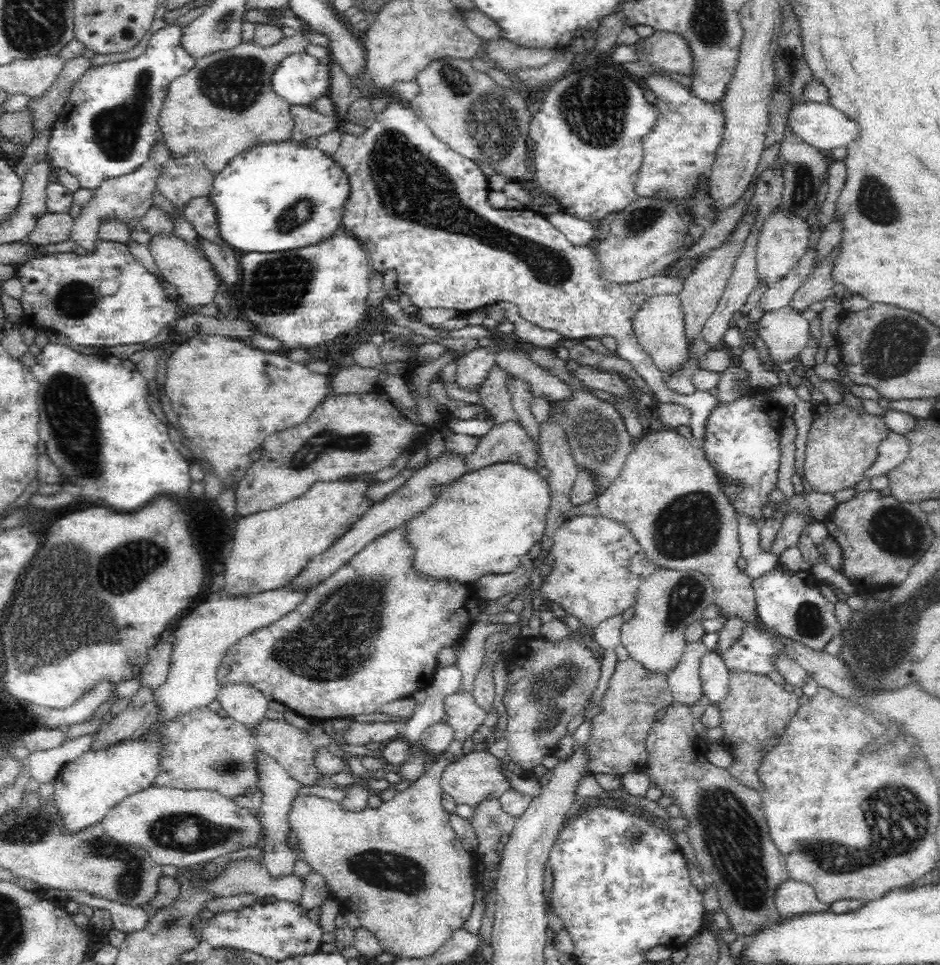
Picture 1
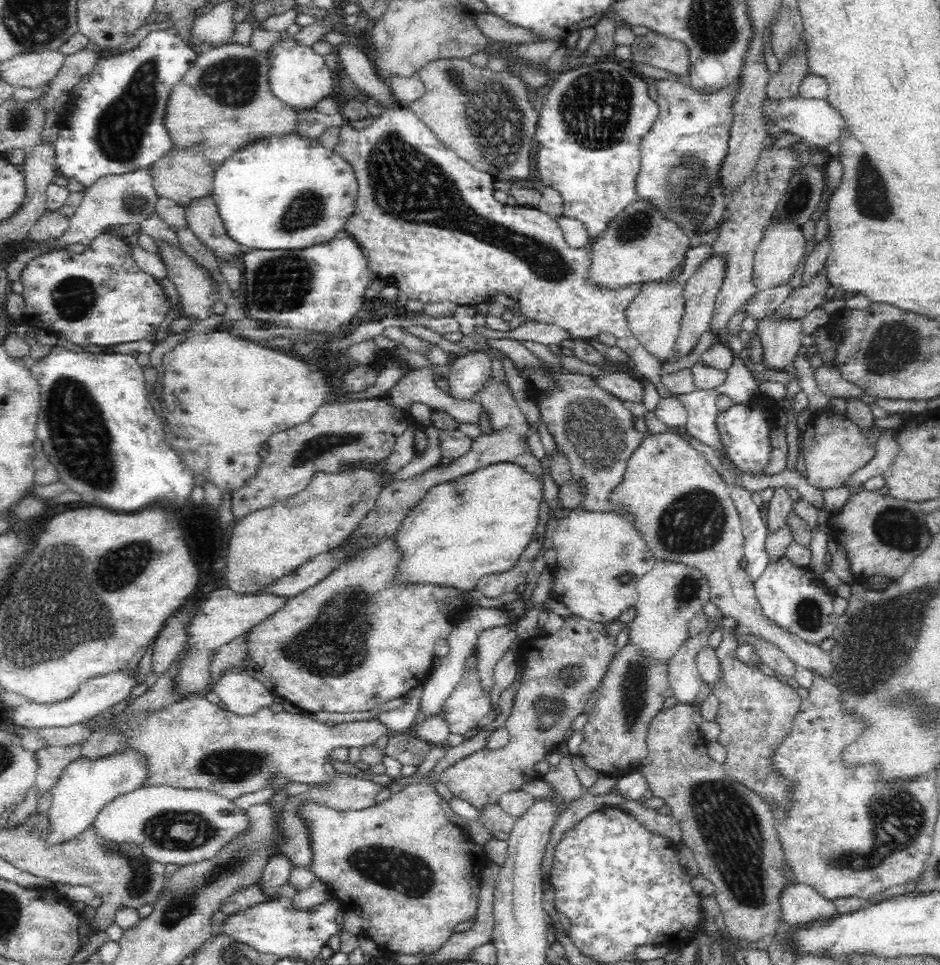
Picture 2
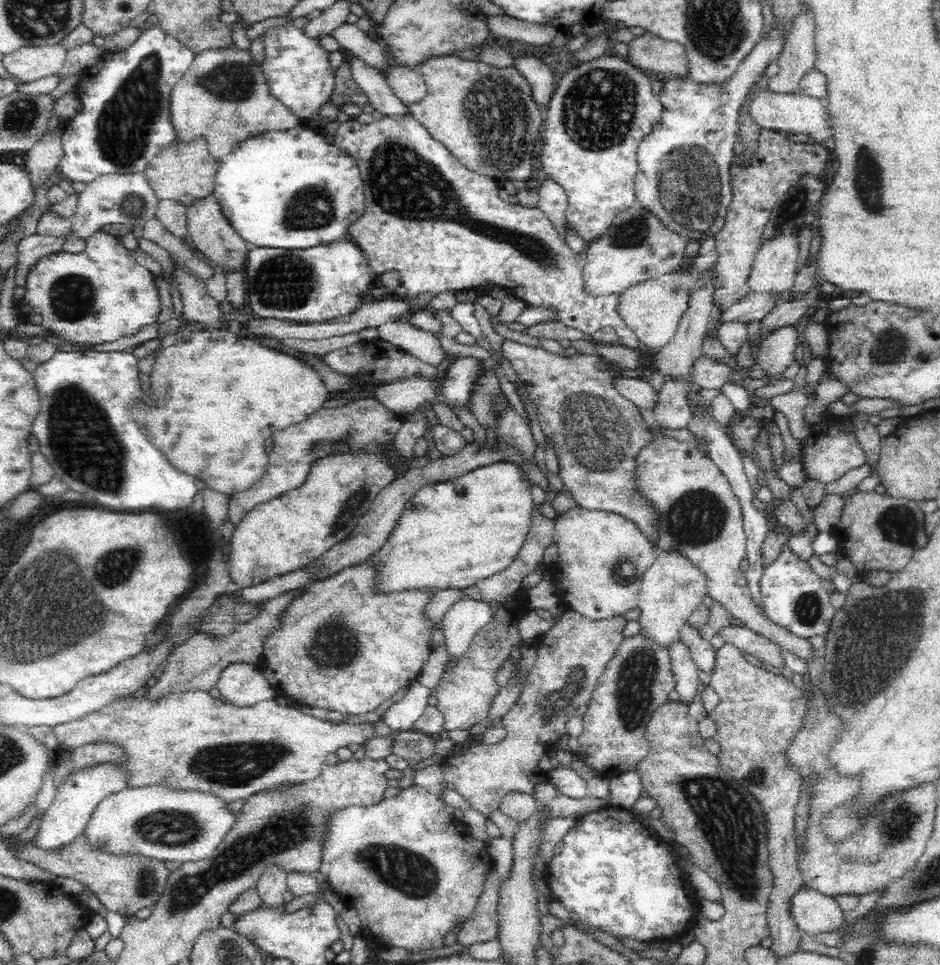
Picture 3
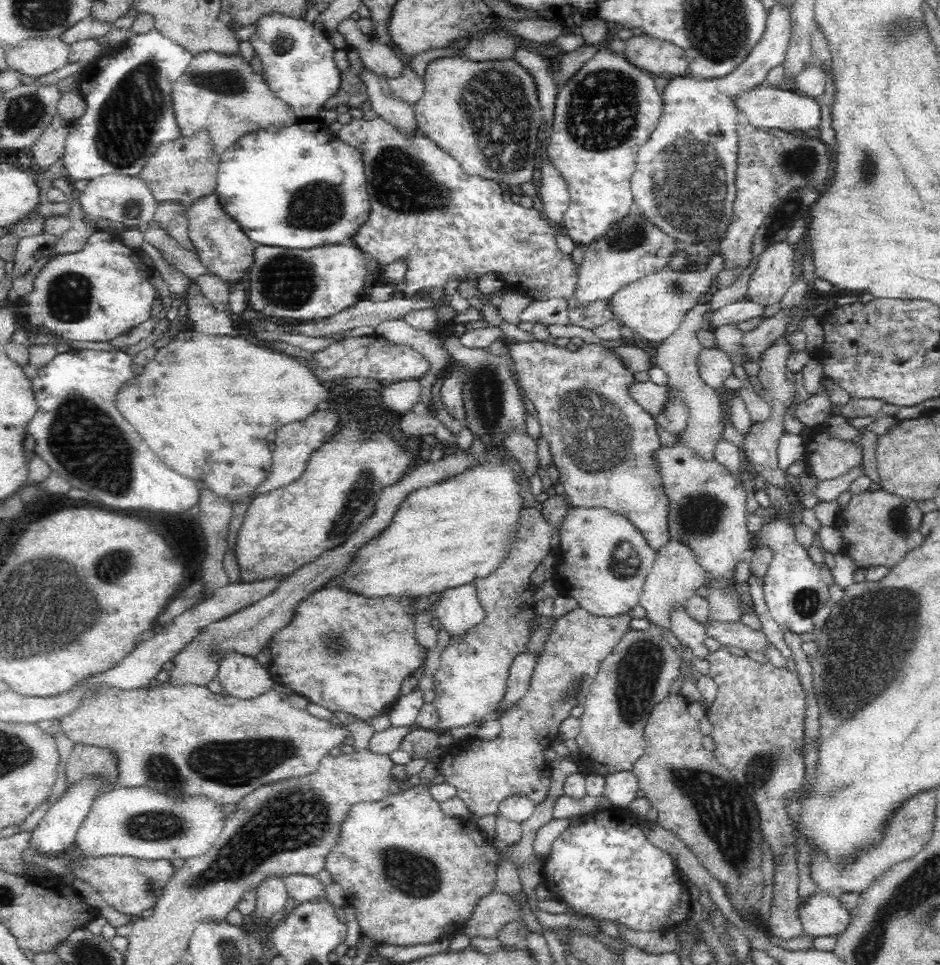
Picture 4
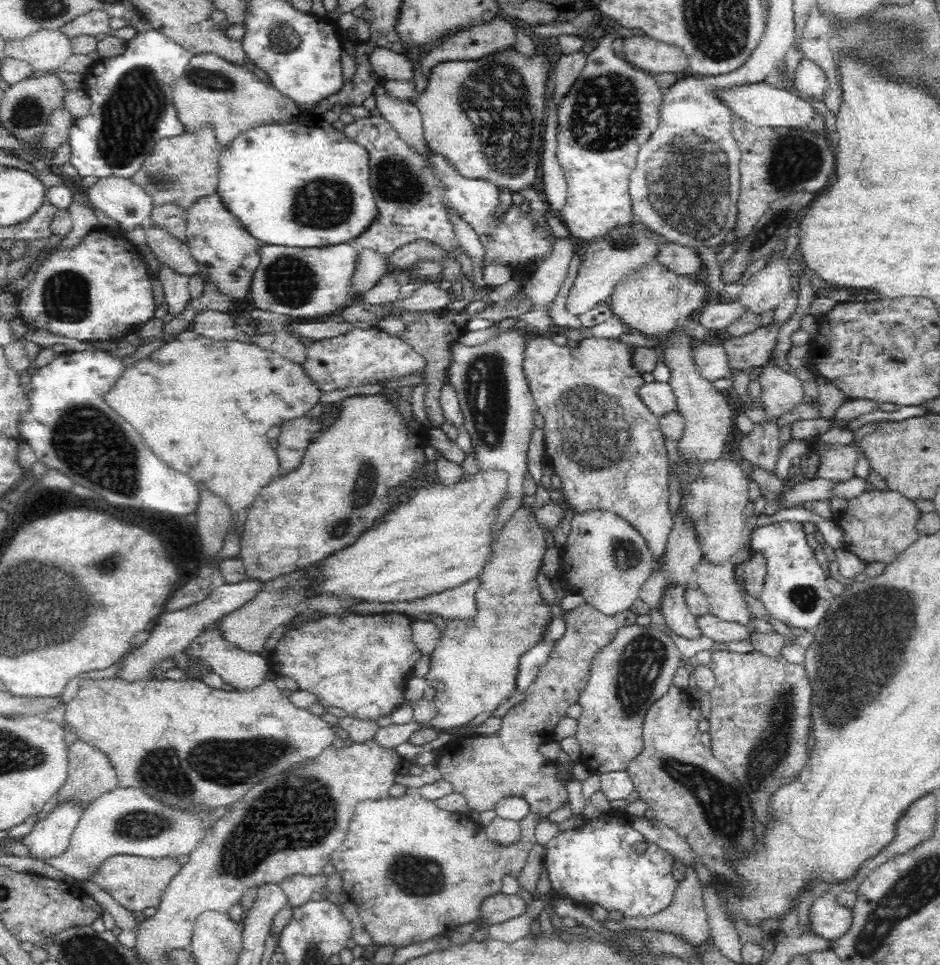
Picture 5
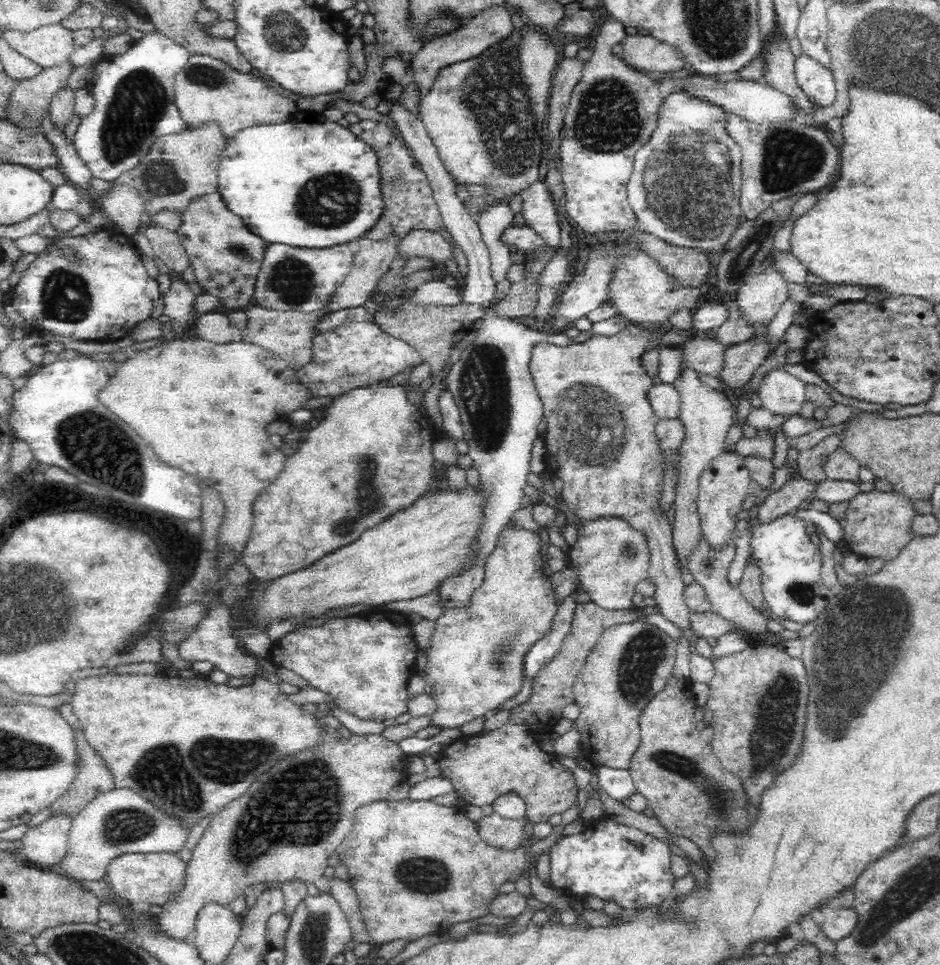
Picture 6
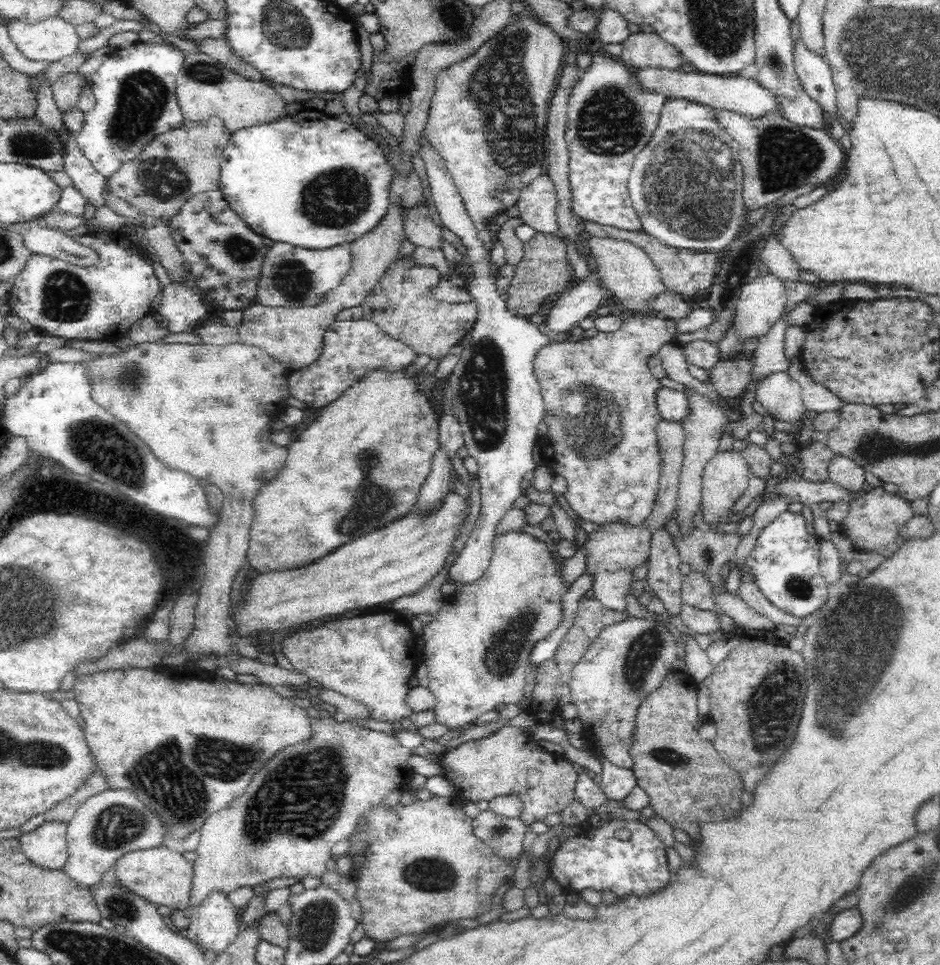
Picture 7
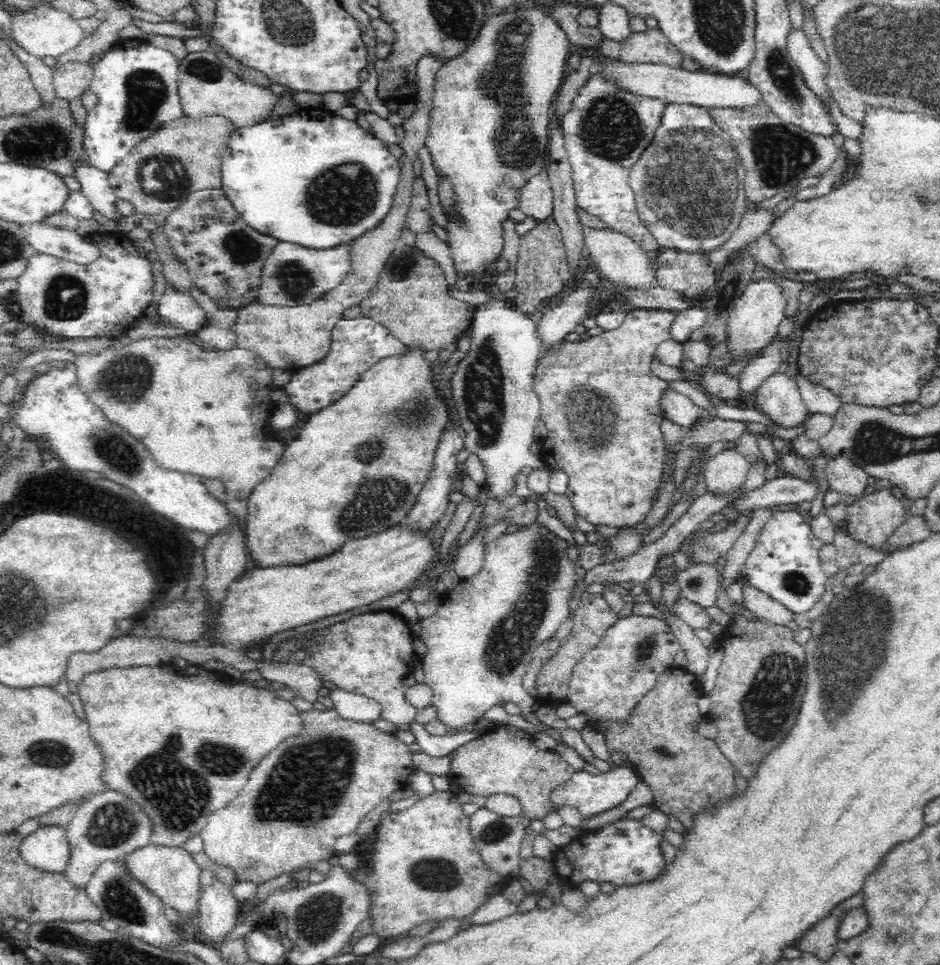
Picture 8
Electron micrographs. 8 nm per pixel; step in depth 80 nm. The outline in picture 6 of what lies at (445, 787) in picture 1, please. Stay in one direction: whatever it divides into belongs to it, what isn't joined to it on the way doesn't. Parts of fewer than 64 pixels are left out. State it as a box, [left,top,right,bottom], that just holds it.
[437,601,639,823]

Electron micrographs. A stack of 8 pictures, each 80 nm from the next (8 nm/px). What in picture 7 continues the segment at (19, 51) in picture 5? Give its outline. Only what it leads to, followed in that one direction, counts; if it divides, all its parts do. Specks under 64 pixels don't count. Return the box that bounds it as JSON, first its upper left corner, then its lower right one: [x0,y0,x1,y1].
[6,14,81,62]

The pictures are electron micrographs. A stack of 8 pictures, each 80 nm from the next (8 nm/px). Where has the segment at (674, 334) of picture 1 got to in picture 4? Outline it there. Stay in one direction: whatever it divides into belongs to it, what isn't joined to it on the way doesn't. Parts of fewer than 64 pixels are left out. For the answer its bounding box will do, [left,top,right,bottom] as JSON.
[609,253,725,343]

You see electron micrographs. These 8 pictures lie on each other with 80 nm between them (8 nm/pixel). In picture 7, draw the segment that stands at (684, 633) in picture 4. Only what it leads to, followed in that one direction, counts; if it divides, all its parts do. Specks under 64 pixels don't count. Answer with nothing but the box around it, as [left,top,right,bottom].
[534,312,683,617]

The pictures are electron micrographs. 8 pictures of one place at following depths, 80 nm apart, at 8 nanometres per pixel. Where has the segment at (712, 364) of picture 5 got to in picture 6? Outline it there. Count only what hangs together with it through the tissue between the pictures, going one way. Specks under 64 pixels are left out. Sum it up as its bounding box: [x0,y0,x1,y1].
[681,336,725,376]

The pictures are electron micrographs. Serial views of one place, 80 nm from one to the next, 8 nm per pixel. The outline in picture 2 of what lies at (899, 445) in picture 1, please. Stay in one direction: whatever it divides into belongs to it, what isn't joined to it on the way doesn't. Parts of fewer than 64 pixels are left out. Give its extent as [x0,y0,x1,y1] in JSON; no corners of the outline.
[845,429,899,486]

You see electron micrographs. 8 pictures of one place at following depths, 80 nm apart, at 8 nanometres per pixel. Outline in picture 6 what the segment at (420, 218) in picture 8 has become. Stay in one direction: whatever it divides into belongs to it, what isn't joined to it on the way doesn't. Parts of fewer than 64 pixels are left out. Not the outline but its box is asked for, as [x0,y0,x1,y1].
[399,227,456,266]

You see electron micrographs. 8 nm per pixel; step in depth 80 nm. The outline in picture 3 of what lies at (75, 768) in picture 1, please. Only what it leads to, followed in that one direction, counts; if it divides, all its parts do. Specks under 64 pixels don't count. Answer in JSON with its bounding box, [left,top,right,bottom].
[35,762,130,851]

